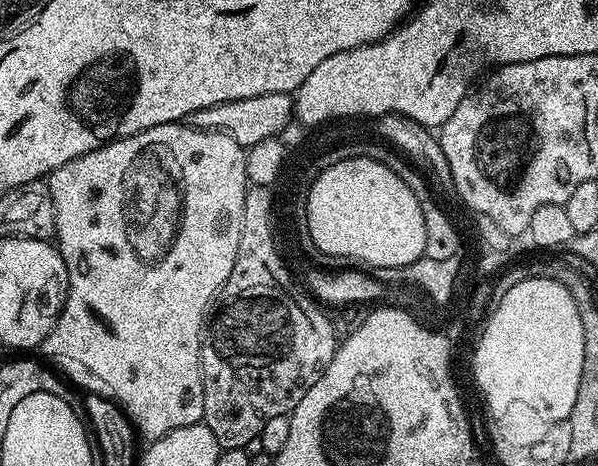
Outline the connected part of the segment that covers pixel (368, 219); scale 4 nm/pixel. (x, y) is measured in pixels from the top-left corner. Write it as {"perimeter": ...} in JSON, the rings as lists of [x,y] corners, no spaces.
{"perimeter":[[[354,158],[354,159],[342,159],[338,164],[333,164],[330,168],[324,168],[322,172],[318,174],[318,178],[315,179],[310,185],[310,191],[307,194],[307,226],[308,232],[311,234],[311,243],[321,252],[331,253],[333,255],[341,256],[354,256],[357,260],[360,260],[367,267],[373,268],[375,266],[404,266],[412,264],[418,258],[421,258],[425,252],[424,240],[425,240],[425,228],[424,228],[424,215],[420,210],[420,203],[416,200],[416,196],[412,194],[410,188],[396,172],[384,165],[384,163],[377,162],[374,159],[368,158]]]}

